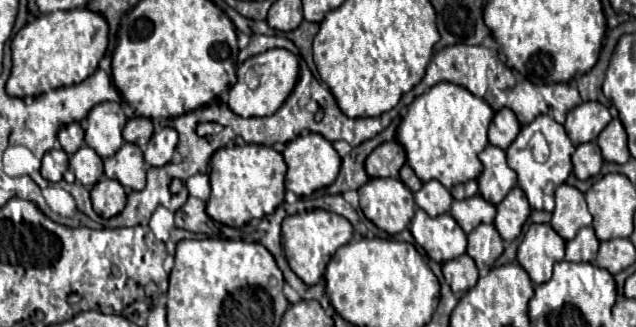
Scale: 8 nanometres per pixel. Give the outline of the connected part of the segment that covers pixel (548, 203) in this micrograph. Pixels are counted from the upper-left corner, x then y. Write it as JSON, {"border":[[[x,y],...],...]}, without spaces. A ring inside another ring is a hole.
{"border":[[[539,115],[533,123],[521,127],[521,133],[517,135],[517,139],[507,149],[507,163],[517,173],[519,187],[525,191],[525,195],[529,199],[529,205],[533,209],[553,211],[553,207],[555,207],[555,187],[561,185],[561,183],[565,183],[567,177],[569,177],[569,173],[571,173],[571,169],[573,169],[573,165],[571,165],[571,153],[573,151],[575,151],[575,145],[567,137],[563,125],[559,125],[557,121],[553,121],[549,115]],[[535,131],[541,131],[547,137],[547,143],[551,147],[551,155],[549,155],[549,159],[545,163],[537,163],[533,159],[533,153],[531,151],[525,151],[531,135]]]}

